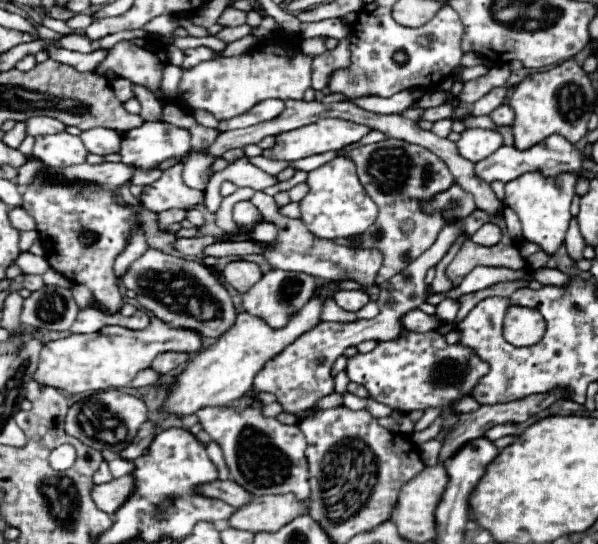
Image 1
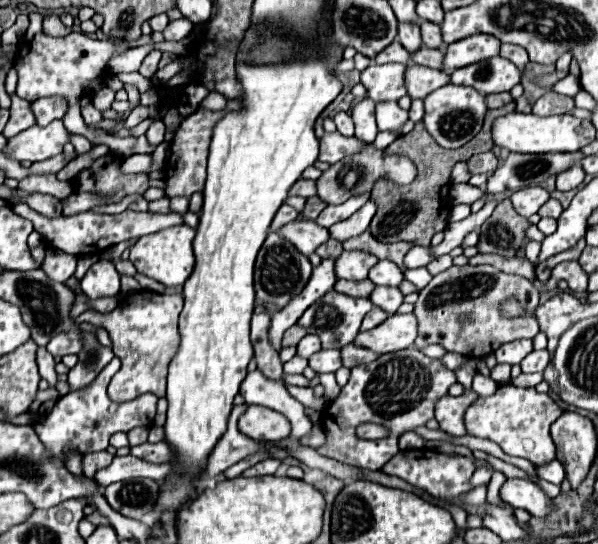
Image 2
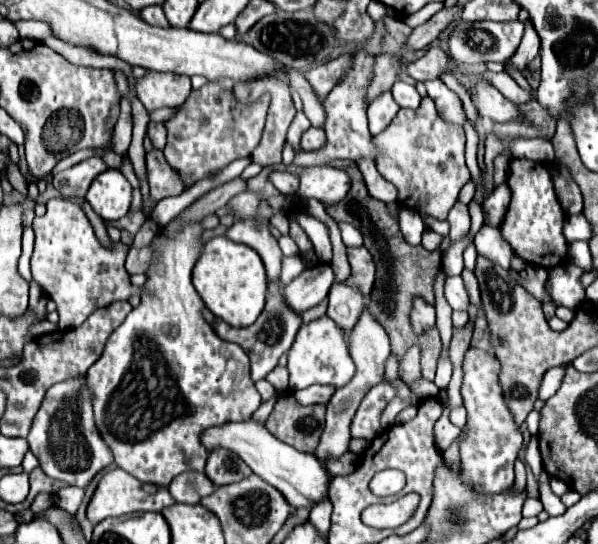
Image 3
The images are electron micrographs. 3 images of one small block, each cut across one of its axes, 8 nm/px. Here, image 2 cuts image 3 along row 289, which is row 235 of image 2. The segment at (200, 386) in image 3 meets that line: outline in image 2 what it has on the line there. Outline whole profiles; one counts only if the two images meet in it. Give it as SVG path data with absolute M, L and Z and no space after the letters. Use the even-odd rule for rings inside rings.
M182 224L164 228L162 232L154 232L148 236L142 236L132 248L130 248L130 262L136 266L136 270L164 286L178 286L184 284L192 272L194 266L194 254L192 254L192 240L196 230Z

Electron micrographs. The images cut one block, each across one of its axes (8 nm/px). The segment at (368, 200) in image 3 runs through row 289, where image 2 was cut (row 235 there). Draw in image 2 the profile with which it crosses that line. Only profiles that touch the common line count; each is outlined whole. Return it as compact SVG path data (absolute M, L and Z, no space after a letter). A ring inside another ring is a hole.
M510 102L510 104L502 106L502 108L488 110L486 118L484 118L484 126L478 132L478 136L474 136L468 144L464 144L464 146L460 146L456 150L440 148L432 140L432 136L428 136L422 122L418 122L412 132L396 138L386 148L386 154L390 154L390 156L406 156L408 160L412 160L414 166L416 166L416 178L406 186L396 186L396 184L392 184L390 180L384 180L384 178L376 182L376 186L372 188L374 190L372 198L378 204L378 212L376 212L376 216L372 218L372 224L370 224L372 236L376 236L376 240L380 240L380 242L412 242L416 246L430 246L430 238L436 232L442 232L448 226L446 218L448 218L448 212L452 208L452 200L448 196L452 166L456 162L466 162L474 154L492 150L494 148L492 134L490 134L492 122L496 120L496 116L514 112L514 108L516 108L516 104Z

